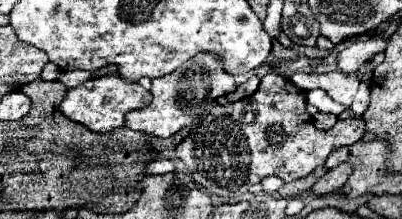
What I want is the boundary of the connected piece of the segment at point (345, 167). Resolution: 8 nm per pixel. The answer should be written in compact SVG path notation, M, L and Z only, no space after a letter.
M338 164L336 168L332 168L332 170L328 170L314 186L312 186L312 192L314 194L332 194L332 192L336 192L338 188L342 188L344 186L344 182L346 182L346 178L352 174L352 170L354 170L354 166L352 164Z

